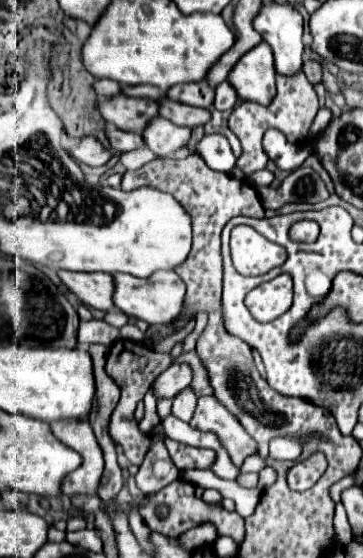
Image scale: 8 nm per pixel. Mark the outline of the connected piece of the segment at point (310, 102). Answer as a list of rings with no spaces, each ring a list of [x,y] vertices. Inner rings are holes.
[[[298,72],[296,76],[278,76],[276,78],[276,84],[278,84],[278,94],[276,98],[272,100],[272,104],[268,106],[262,106],[262,104],[252,104],[252,102],[242,102],[240,106],[234,108],[228,124],[230,124],[230,130],[240,138],[242,153],[236,161],[236,167],[238,167],[246,177],[250,176],[258,170],[262,170],[266,167],[269,159],[268,154],[264,152],[264,146],[262,146],[262,136],[266,130],[270,128],[276,128],[280,130],[288,142],[296,144],[296,142],[302,142],[310,124],[314,122],[314,116],[318,112],[318,96],[314,92],[314,86],[306,80],[304,72]]]

